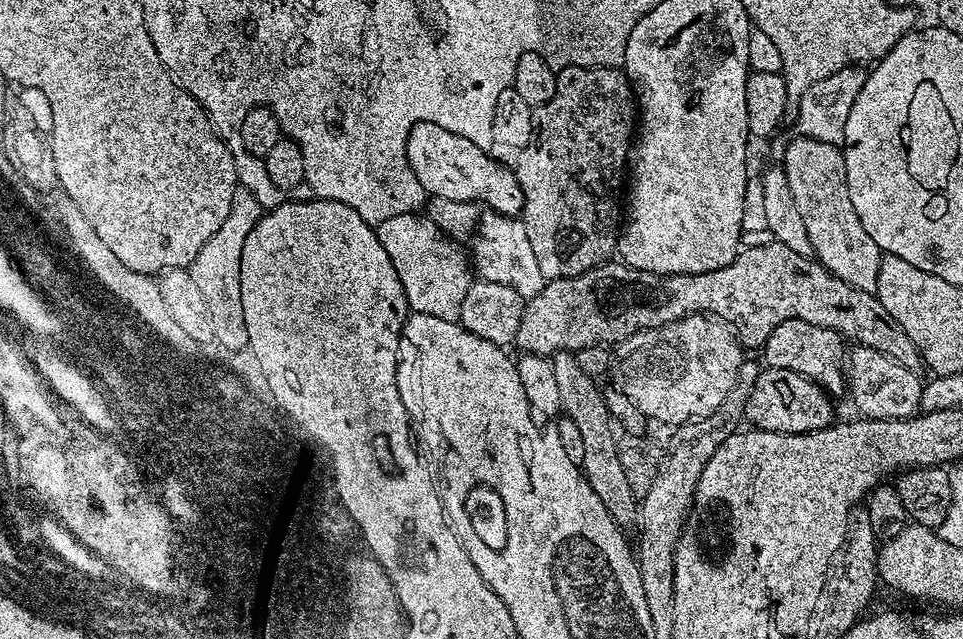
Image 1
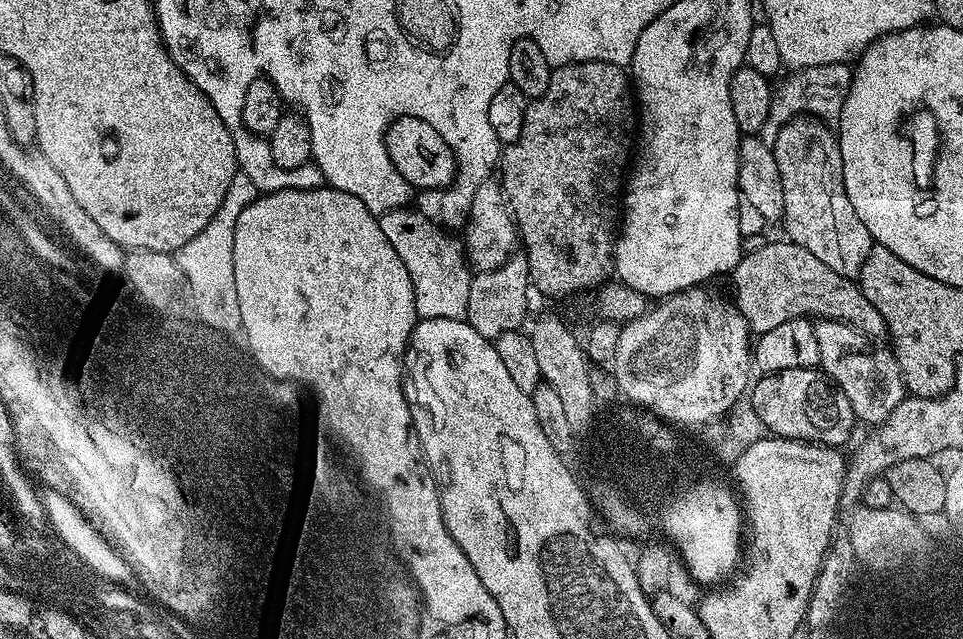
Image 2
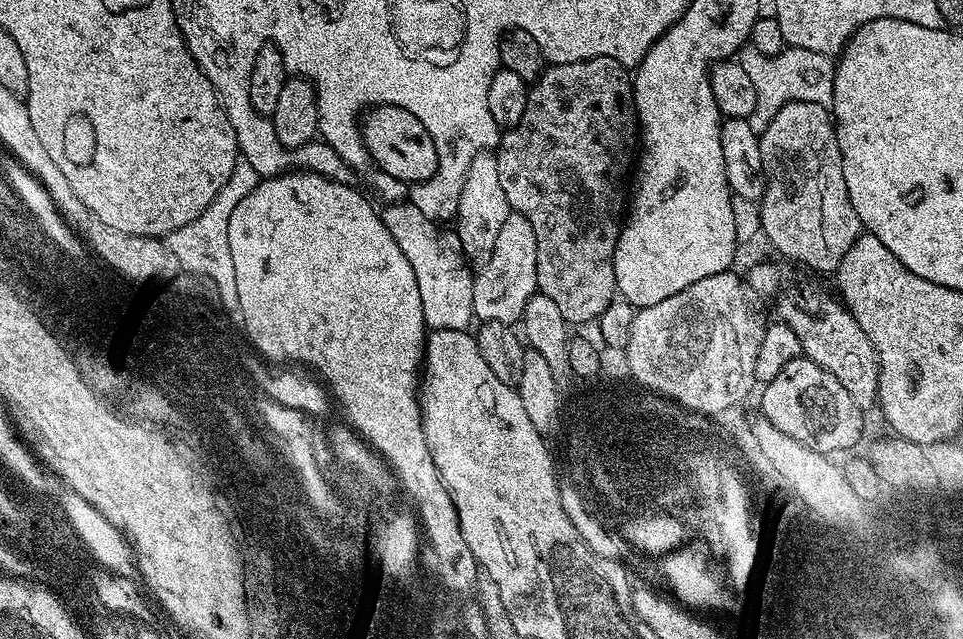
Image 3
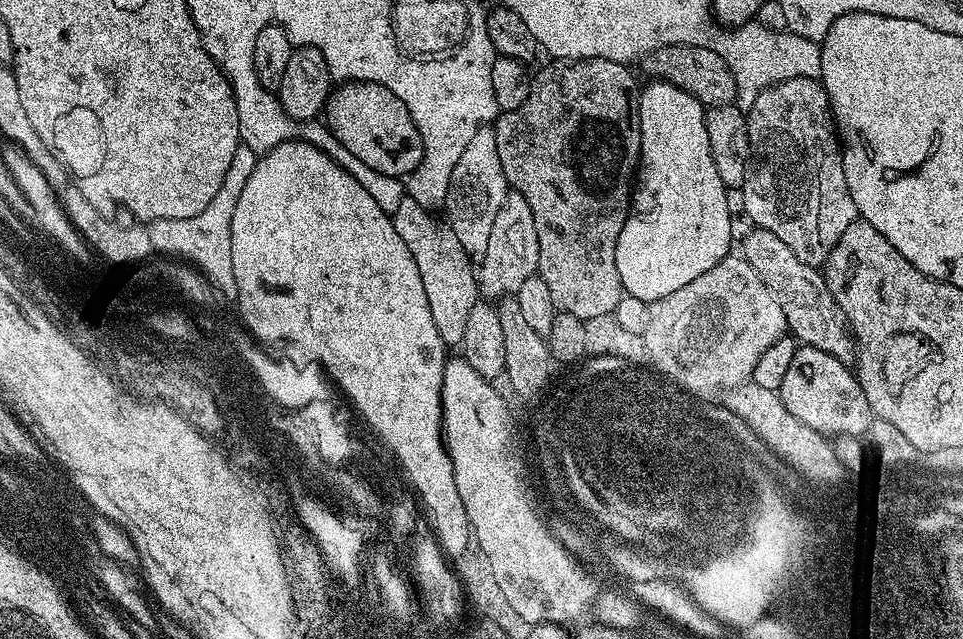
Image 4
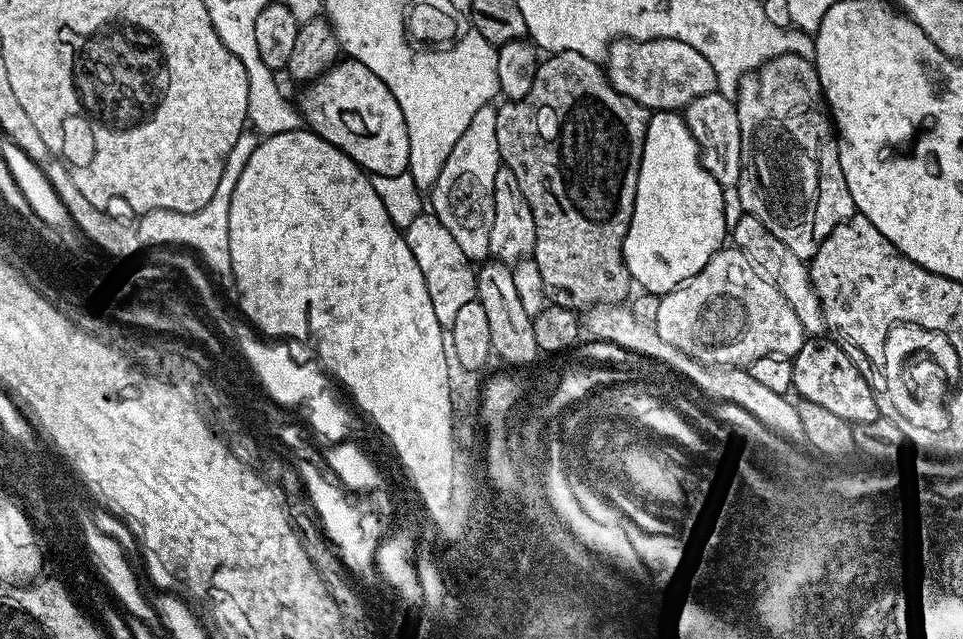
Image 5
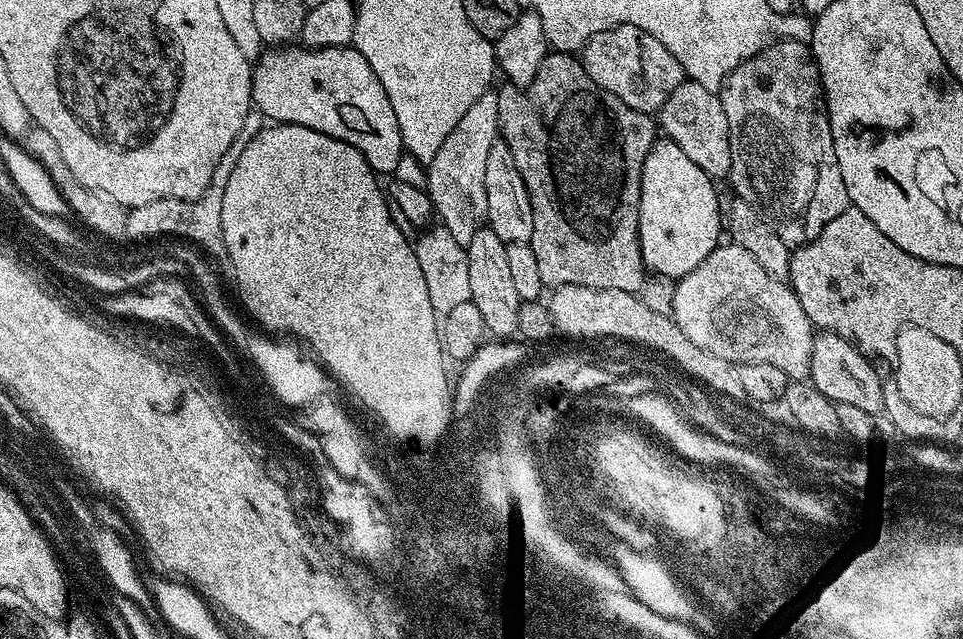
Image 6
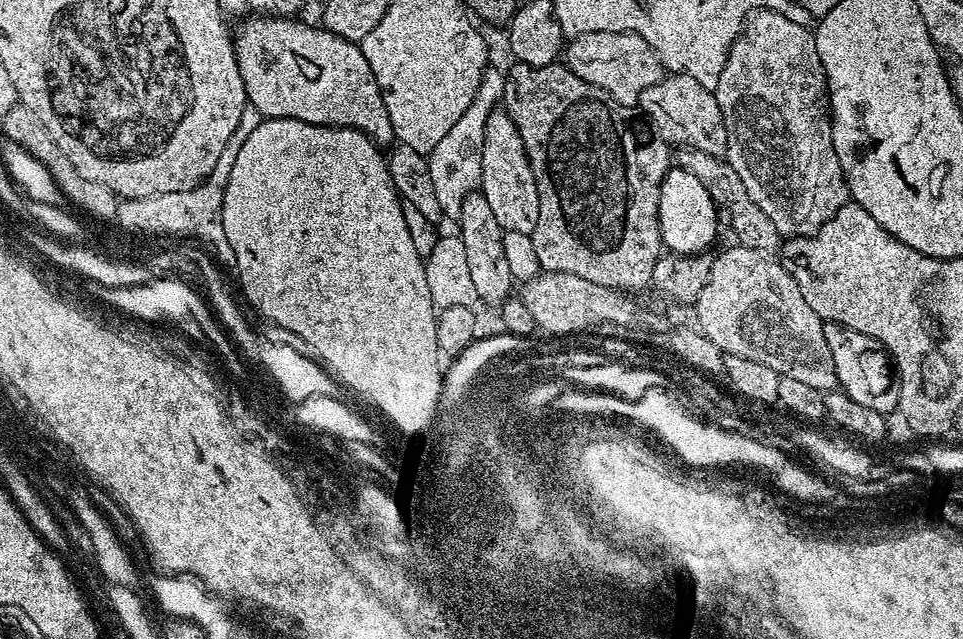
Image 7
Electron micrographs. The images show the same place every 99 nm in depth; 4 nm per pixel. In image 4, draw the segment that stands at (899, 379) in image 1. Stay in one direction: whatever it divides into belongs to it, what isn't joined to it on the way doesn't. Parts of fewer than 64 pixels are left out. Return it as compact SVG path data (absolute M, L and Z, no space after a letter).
M754 227L742 242L742 255L750 266L754 266L754 274L762 278L762 282L772 291L778 306L782 306L782 314L786 314L788 332L795 336L801 345L809 344L818 350L826 350L826 354L834 354L838 362L851 365L856 358L856 341L848 331L840 310L834 302L834 294L824 281L824 273L819 267L802 262L798 254L789 252L781 245L780 239L770 230Z

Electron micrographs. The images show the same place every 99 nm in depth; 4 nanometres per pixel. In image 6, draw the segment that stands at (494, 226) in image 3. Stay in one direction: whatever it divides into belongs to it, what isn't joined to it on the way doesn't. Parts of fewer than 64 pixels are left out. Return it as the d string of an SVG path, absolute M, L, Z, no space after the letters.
M485 95L483 100L474 102L474 106L466 110L462 122L457 128L450 130L446 142L442 142L438 154L434 154L431 164L427 165L427 196L432 200L438 220L448 221L448 227L459 241L468 240L484 212L486 157L490 154L490 146L494 146L499 131L498 102L495 95Z

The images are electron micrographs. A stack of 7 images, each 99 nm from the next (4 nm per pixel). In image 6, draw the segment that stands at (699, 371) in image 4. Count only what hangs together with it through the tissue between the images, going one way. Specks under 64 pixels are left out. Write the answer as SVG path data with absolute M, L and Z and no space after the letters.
M721 243L690 274L679 277L671 317L682 321L682 333L710 354L736 365L766 362L778 366L789 381L803 381L808 376L814 329L802 302L785 281L766 274L754 262L754 252L742 250L742 246Z

